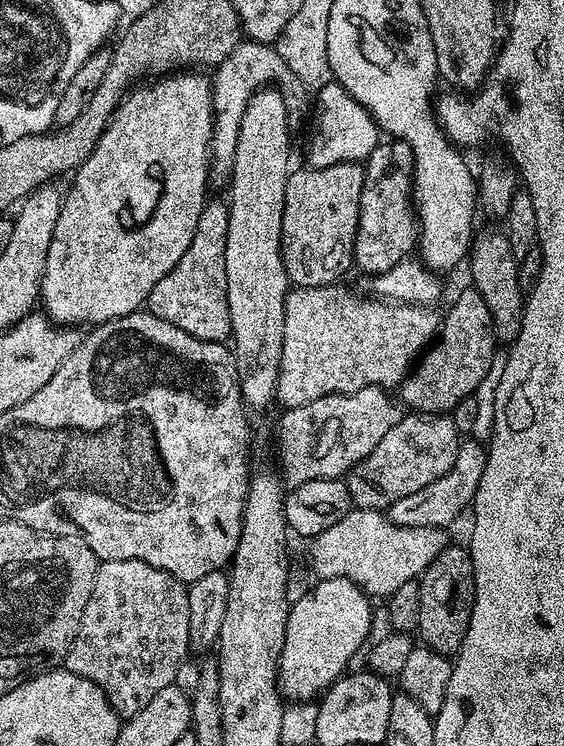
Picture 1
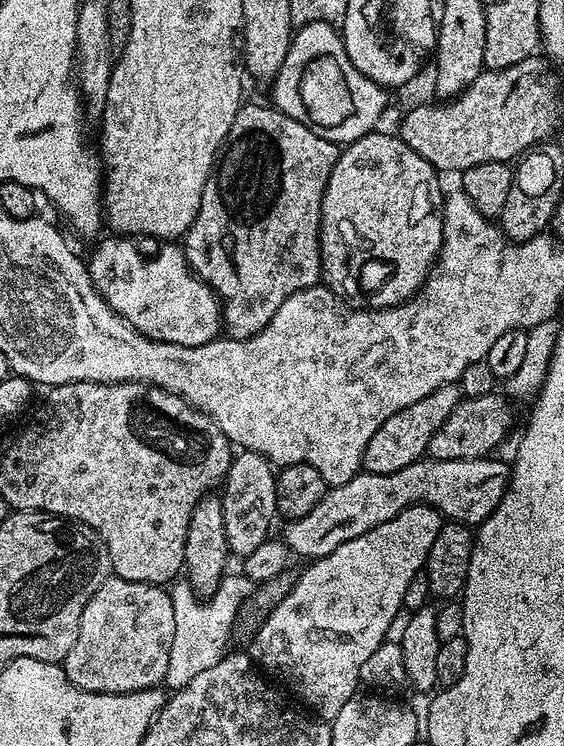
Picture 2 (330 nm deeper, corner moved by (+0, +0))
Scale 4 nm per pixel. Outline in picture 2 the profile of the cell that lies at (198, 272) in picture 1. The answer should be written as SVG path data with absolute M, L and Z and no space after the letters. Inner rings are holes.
M241 103L238 114L234 118L234 126L230 126L230 134L226 134L226 138L220 143L220 151L216 153L216 161L212 164L210 174L206 178L198 214L182 237L184 257L188 260L188 266L215 292L216 299L220 302L223 331L233 340L245 340L258 334L268 325L270 318L274 318L274 314L278 314L278 306L282 306L282 302L286 302L286 298L290 298L290 294L303 288L315 288L321 283L320 215L322 214L322 198L326 190L326 182L341 153L341 149L334 142L314 134L314 130L302 126L302 122L294 122L294 118L282 114L274 106L265 104Z

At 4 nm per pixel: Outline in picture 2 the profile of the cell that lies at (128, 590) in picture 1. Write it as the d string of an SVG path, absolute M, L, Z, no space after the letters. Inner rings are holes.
M113 574L108 577L106 582L102 582L102 586L98 586L98 590L94 590L90 602L86 602L78 626L78 638L74 641L74 647L70 649L70 654L66 654L62 667L66 678L70 678L70 682L74 682L74 686L87 692L137 692L138 690L155 688L164 684L166 666L170 662L170 642L174 642L174 602L171 595L159 584L143 584L133 580L124 580L121 576Z

